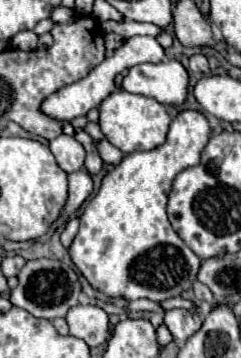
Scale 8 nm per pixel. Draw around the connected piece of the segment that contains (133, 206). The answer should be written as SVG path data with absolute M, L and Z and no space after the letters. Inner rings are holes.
M183 111L171 121L171 129L167 133L167 141L153 151L137 151L123 157L123 161L111 169L97 195L83 207L79 215L79 233L69 247L71 261L81 271L81 275L89 281L93 289L103 293L105 297L121 297L127 301L135 299L151 299L165 301L171 297L179 297L183 291L191 287L201 267L201 259L185 245L185 241L173 231L167 217L167 195L171 191L171 183L179 171L185 167L193 167L199 163L201 149L209 141L209 121L199 111Z

